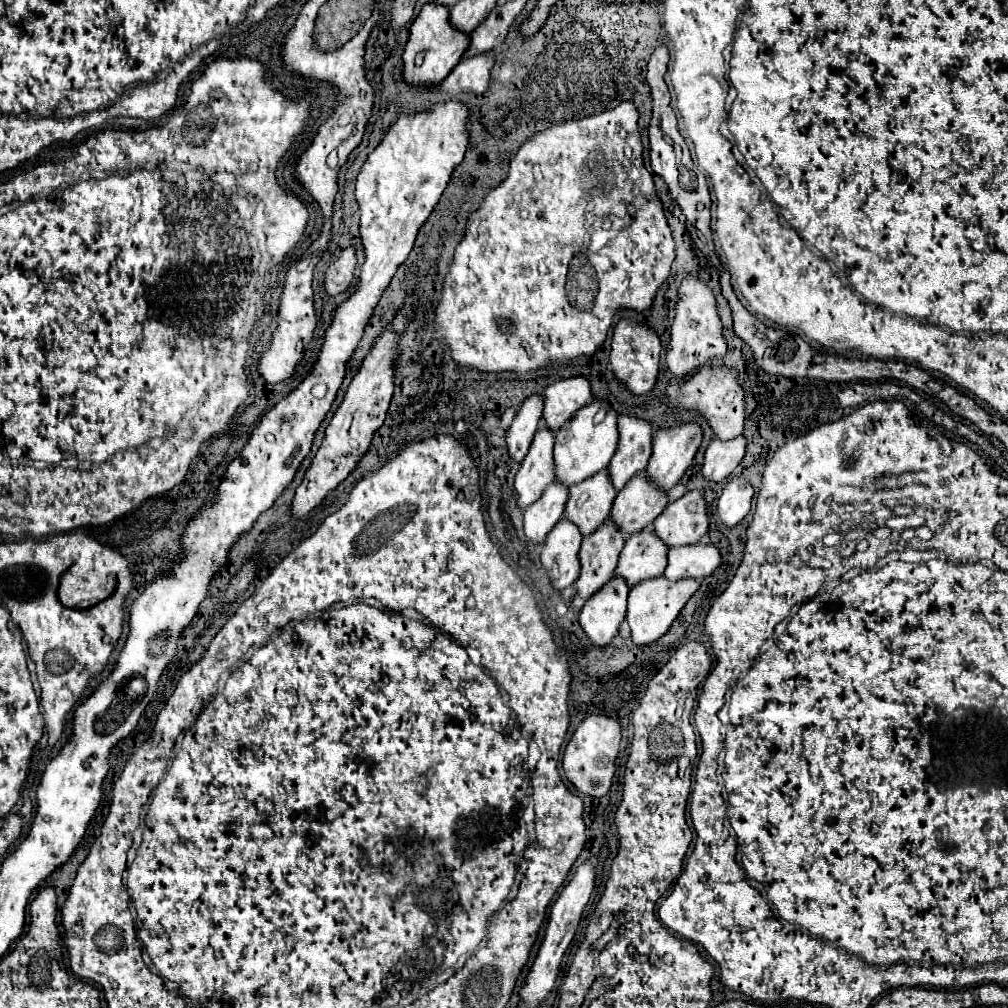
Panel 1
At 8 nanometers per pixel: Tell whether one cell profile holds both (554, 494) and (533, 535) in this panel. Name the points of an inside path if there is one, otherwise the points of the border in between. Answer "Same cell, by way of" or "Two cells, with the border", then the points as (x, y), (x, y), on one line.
Same cell, by way of (543, 515)

